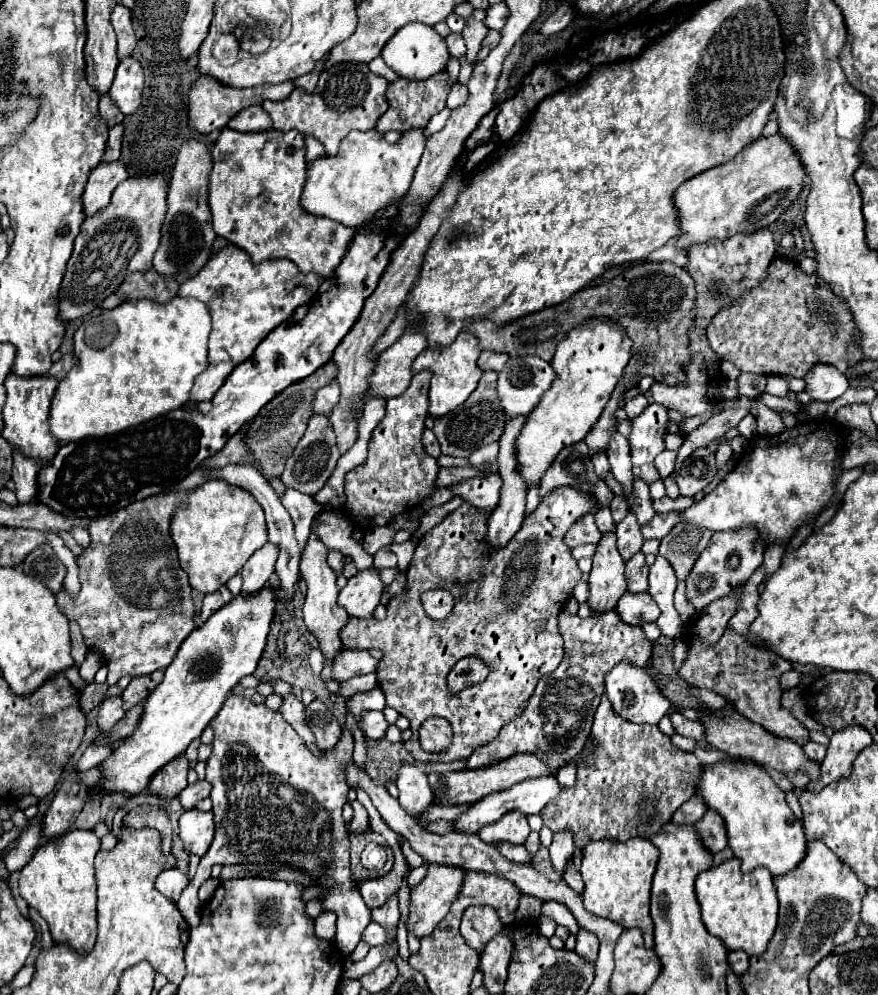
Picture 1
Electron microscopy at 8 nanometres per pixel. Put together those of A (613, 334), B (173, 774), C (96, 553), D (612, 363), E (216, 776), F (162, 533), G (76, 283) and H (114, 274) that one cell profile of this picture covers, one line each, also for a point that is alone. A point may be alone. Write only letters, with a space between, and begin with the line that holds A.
A D
B
C F
E
G H

